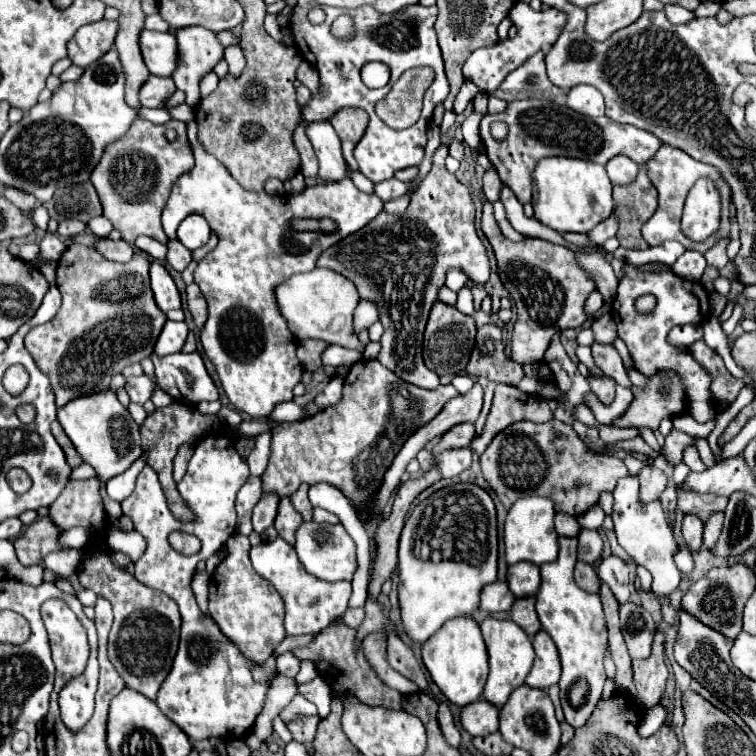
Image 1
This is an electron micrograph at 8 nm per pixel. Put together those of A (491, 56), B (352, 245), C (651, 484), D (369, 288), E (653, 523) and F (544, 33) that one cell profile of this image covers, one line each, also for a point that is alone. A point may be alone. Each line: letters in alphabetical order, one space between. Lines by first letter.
A F
B D
C
E

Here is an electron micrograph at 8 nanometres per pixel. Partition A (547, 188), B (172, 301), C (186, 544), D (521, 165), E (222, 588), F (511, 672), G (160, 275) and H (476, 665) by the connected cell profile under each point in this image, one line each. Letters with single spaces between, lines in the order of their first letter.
A
B G
C
D
E
F
H

